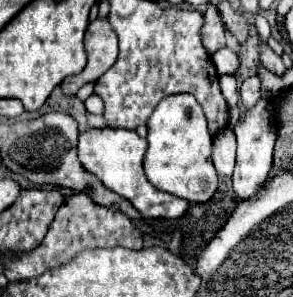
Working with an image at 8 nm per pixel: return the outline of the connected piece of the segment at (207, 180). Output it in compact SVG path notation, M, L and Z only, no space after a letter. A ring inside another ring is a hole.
M191 94L163 98L147 120L147 152L143 160L149 182L169 194L191 202L207 202L217 192L217 172L211 162L211 134L199 102Z

